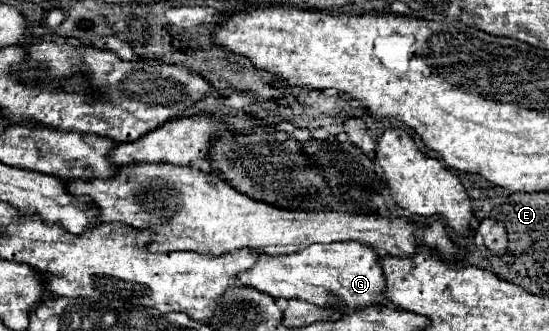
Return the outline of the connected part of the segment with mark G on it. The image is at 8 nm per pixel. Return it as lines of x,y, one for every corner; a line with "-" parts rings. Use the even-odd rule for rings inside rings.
335,241
321,245
315,243
291,255
261,255
251,271
239,275
239,281
241,285
249,285
275,299
295,297
321,307
333,307
329,299
337,297
337,307
345,313
381,305
387,299
381,257
373,247
357,241

